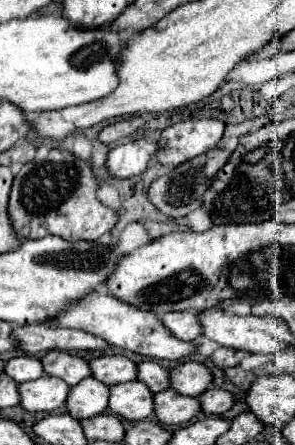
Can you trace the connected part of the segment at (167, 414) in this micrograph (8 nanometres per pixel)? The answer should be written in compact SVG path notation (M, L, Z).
M174 389L156 393L154 403L156 403L156 417L164 425L188 423L192 417L196 417L202 411L200 401L196 397L182 397Z

